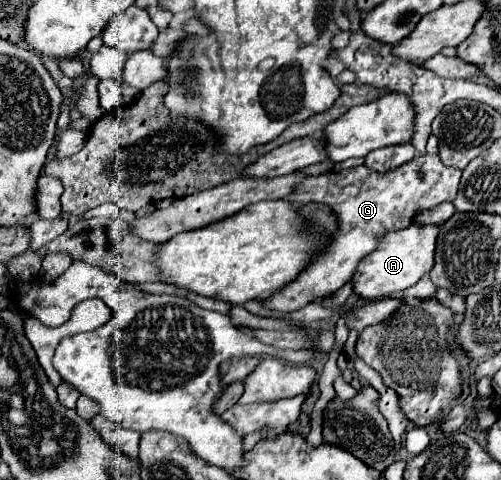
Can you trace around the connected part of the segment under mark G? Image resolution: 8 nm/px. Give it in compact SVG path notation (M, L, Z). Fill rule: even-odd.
M424 154L414 158L412 162L406 162L406 166L400 166L392 172L380 174L366 166L328 172L316 178L306 178L292 190L288 196L288 202L292 204L324 204L332 208L332 214L336 214L336 222L340 222L340 230L336 230L336 238L332 238L332 246L308 266L308 270L300 272L300 278L294 278L292 284L282 286L276 290L276 294L268 296L264 300L266 308L276 312L294 312L304 308L310 302L316 302L318 298L326 298L334 294L338 288L342 288L346 282L350 282L352 274L356 272L358 262L368 256L376 244L378 238L392 230L408 228L414 222L414 216L422 210L434 208L442 202L452 202L458 192L460 184L460 170L446 168L438 156ZM418 170L424 172L424 178L418 176Z

